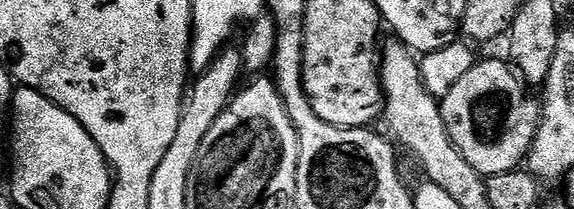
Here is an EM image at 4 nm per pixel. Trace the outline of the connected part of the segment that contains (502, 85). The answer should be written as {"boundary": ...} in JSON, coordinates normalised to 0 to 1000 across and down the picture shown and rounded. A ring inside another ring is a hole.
{"boundary":[[[831,287],[791,416],[770,474],[767,545],[777,589],[777,627],[784,665],[798,703],[798,722],[845,852],[859,847],[869,828],[889,828],[904,813],[915,785],[920,727],[934,660],[941,603],[944,502],[939,478],[920,464],[922,431],[915,392],[902,364],[901,335],[890,306],[876,311],[871,292]]]}

